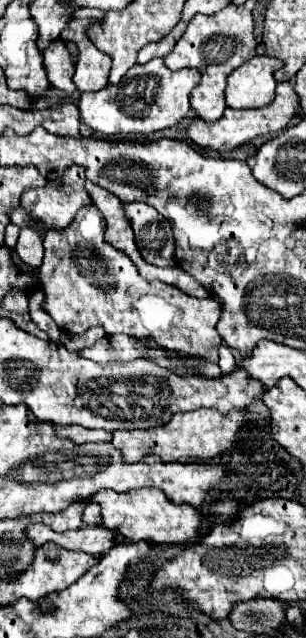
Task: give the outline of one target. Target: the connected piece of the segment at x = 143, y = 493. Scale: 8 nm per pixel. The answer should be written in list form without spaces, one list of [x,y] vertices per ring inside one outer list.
[[[133,489],[125,493],[117,491],[97,491],[93,499],[87,503],[99,503],[103,525],[109,529],[119,529],[123,537],[129,541],[149,541],[149,543],[173,543],[173,545],[185,545],[187,541],[193,543],[199,537],[201,527],[201,513],[191,505],[175,505],[167,501],[161,489]]]

